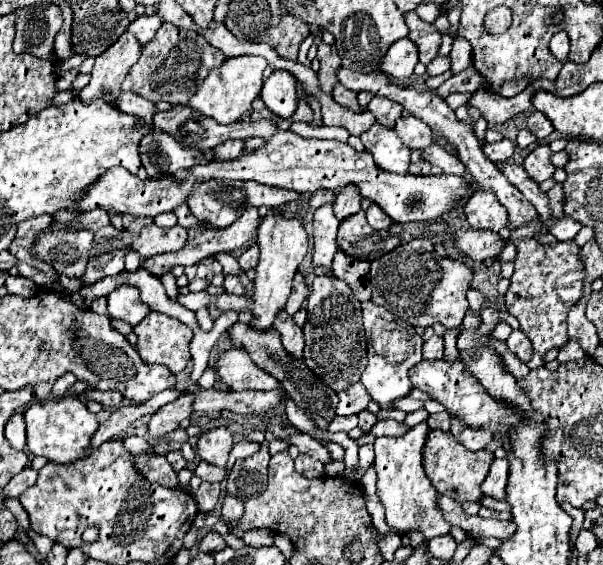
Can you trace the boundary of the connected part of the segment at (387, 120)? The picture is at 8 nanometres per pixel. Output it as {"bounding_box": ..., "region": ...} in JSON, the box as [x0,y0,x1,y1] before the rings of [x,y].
{"bounding_box":[367,96,403,128],"region":[[[375,96],[369,106],[367,106],[369,112],[375,114],[377,122],[383,124],[385,128],[393,128],[395,126],[395,120],[401,118],[401,112],[403,112],[403,106],[399,102],[393,102],[393,100],[387,100],[383,96]]]}

